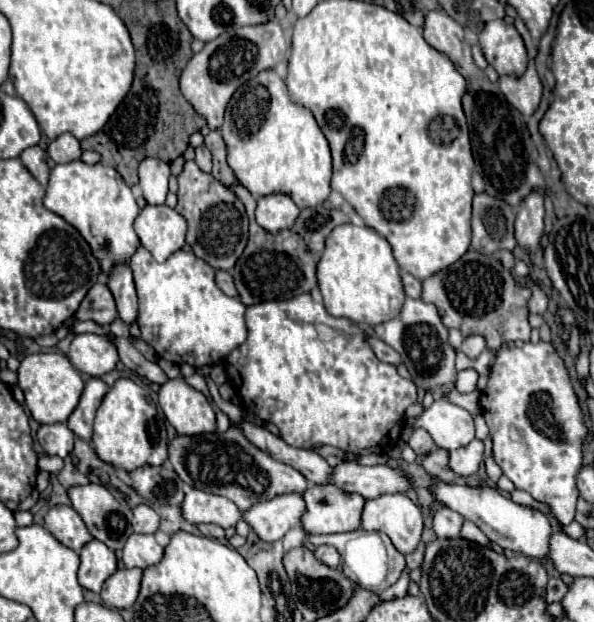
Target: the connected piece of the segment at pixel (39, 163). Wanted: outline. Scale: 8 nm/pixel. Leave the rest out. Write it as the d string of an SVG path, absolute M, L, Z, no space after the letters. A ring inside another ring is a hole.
M33 146L33 148L27 148L23 154L21 154L21 162L25 164L25 168L43 184L47 186L47 180L49 180L49 166L47 166L47 154L41 146Z

